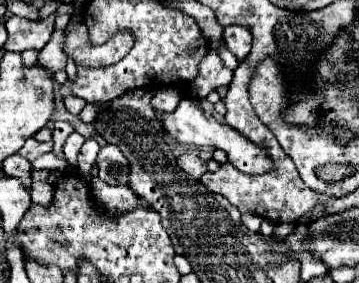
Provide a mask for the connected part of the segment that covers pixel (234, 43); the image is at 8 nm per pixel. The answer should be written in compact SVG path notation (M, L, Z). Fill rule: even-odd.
M229 25L225 27L225 41L227 41L227 47L229 51L241 61L249 55L251 51L251 43L253 43L253 35L247 27L241 27L241 25Z

